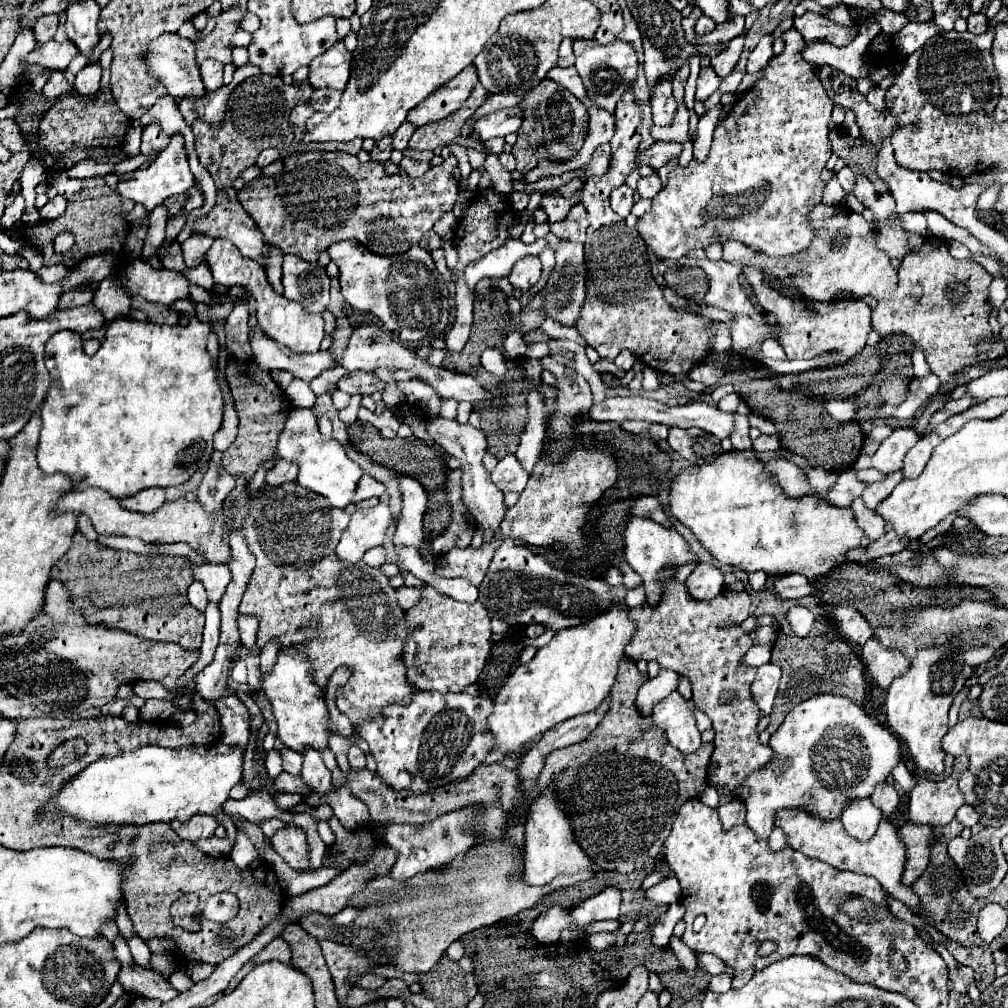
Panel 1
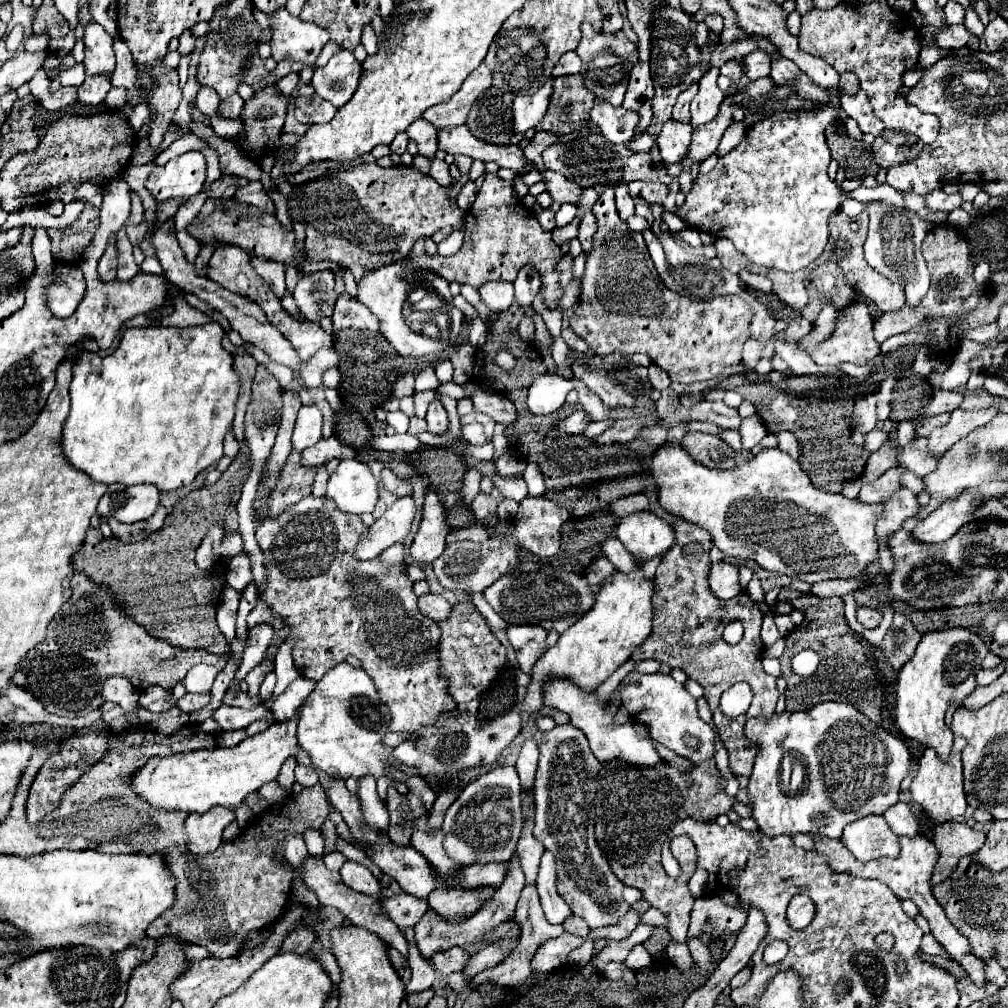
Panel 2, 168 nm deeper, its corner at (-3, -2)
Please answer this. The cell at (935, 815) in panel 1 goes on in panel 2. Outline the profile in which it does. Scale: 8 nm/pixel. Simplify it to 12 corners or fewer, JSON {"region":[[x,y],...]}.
{"region":[[927,748],[911,796],[937,822],[967,810],[961,750],[949,760]]}

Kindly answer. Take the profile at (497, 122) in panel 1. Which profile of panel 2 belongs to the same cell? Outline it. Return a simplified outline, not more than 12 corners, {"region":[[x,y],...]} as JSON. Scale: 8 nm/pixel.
{"region":[[549,78],[531,96],[513,100],[515,132],[543,120],[551,94]]}

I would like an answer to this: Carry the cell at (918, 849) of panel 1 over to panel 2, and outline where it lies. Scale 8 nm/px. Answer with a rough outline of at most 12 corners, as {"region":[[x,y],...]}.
{"region":[[945,822],[933,832],[939,860],[931,884],[981,848],[985,832]]}

